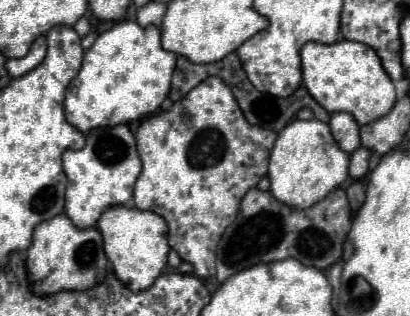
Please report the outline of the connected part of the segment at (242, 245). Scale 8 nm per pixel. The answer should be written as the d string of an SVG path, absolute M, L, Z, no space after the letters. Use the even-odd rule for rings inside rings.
M251 188L243 202L237 220L225 230L217 248L217 280L223 284L229 276L275 260L295 258L305 266L327 270L341 260L343 244L351 230L351 208L345 190L333 190L325 200L307 210L291 210L277 202L269 192Z

